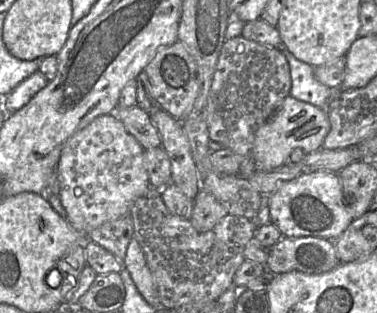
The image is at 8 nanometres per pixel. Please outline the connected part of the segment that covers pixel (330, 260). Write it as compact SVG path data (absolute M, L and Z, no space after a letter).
M283 237L268 250L266 267L274 275L290 271L321 274L340 264L334 242L319 237Z

